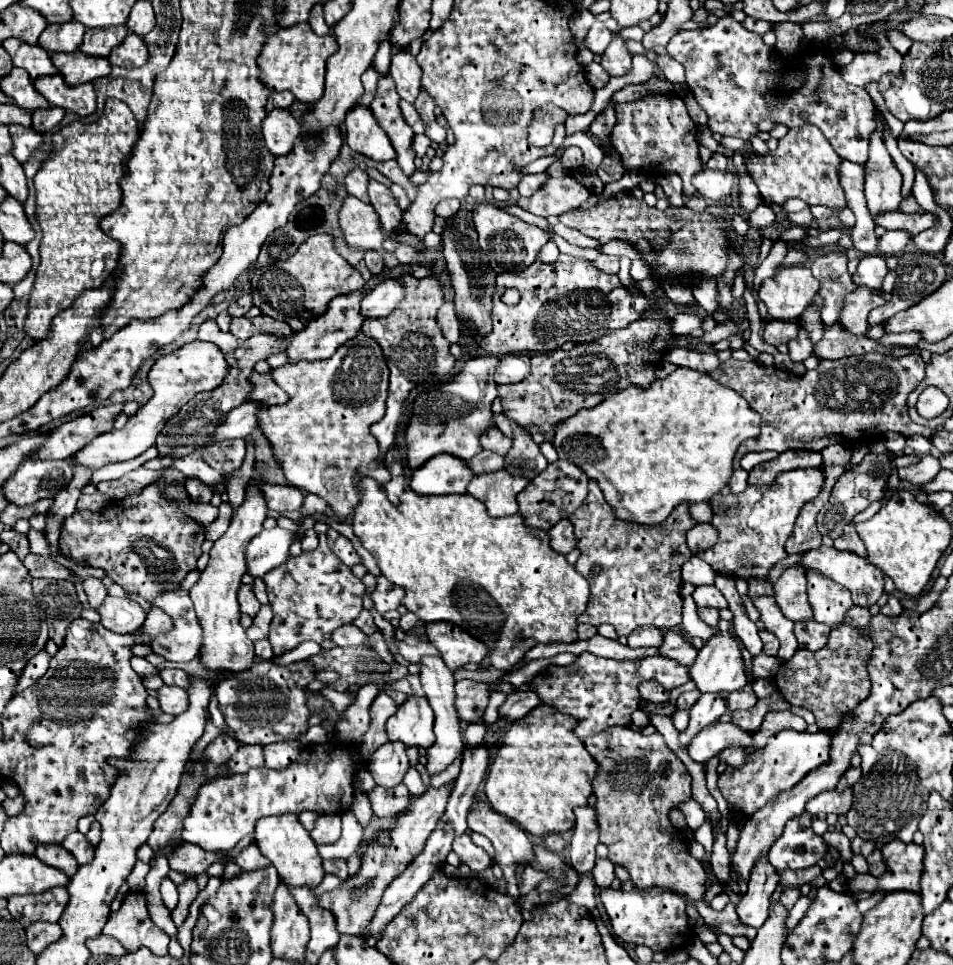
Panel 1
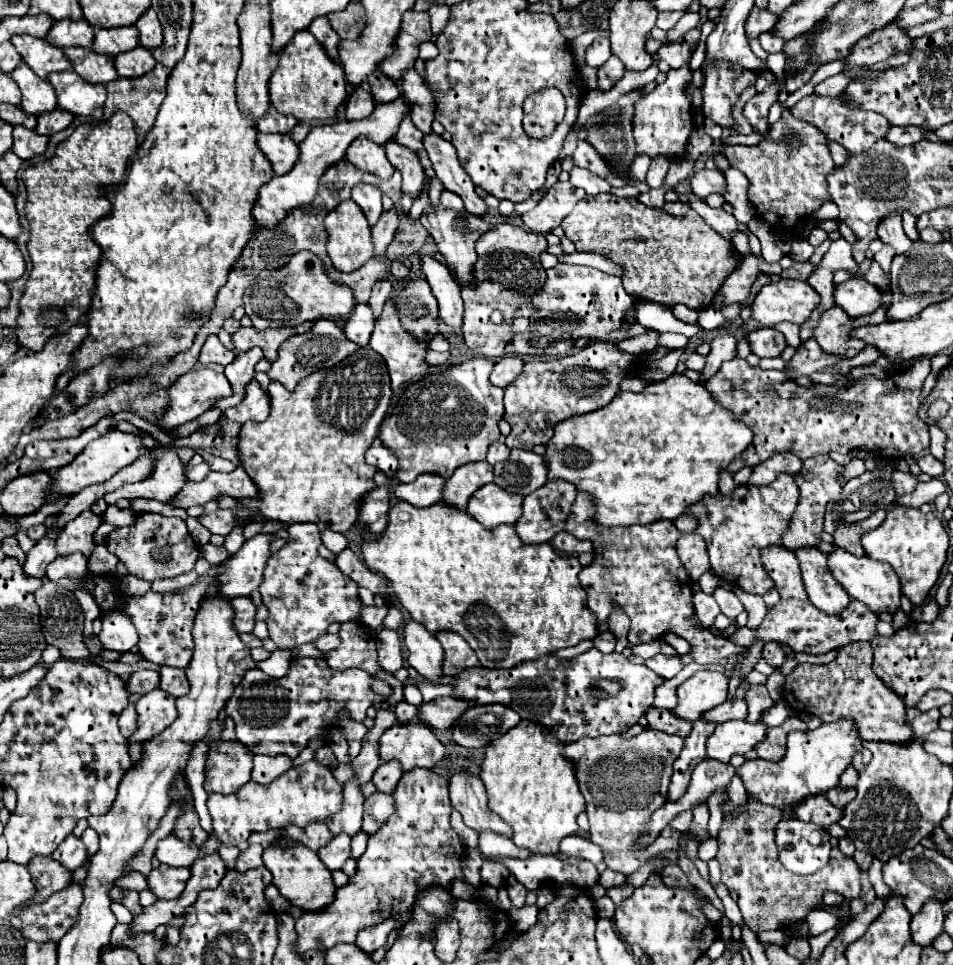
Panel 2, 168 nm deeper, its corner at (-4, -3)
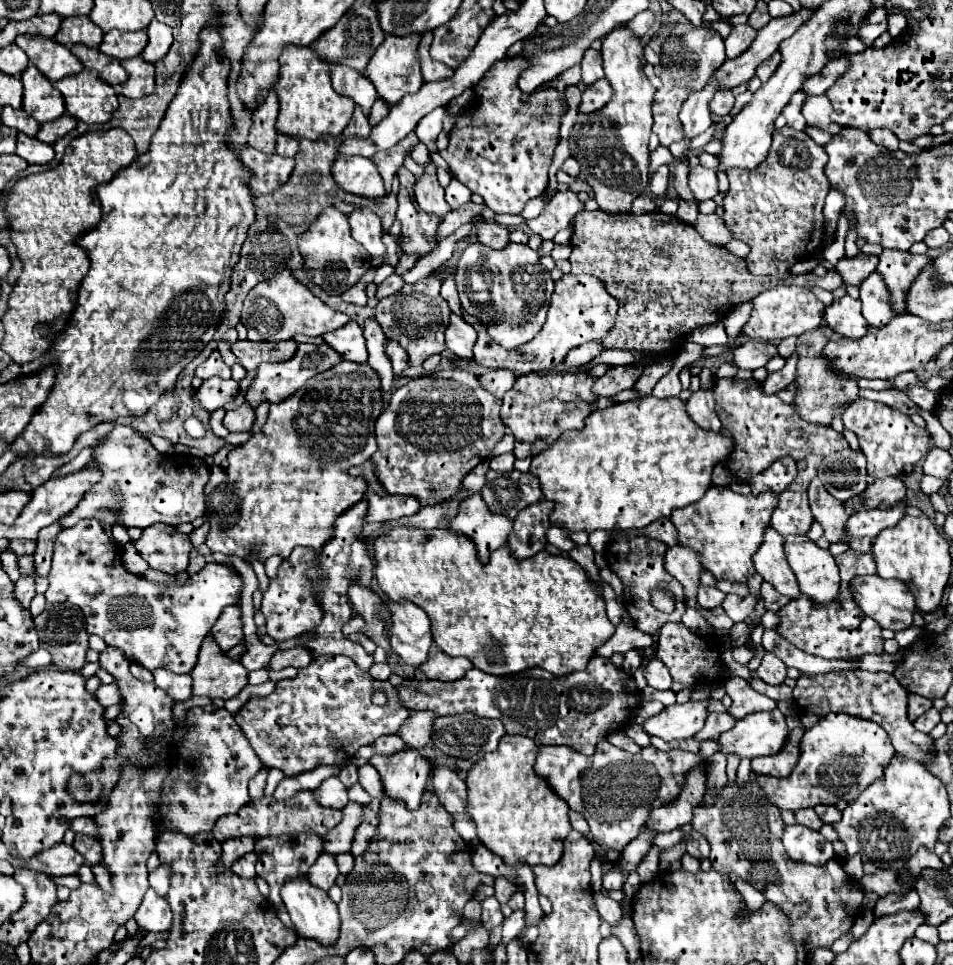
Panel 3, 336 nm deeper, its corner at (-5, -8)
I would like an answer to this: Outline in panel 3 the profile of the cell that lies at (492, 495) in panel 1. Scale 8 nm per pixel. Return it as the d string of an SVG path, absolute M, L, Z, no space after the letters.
M473 494L461 502L457 516L449 524L449 530L467 536L475 544L479 562L489 562L491 552L507 542L511 520L493 516L487 506L483 506L483 498Z

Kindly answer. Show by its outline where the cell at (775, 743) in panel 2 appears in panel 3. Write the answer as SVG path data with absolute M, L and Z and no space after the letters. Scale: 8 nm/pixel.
M795 728L791 732L791 738L787 738L787 746L783 748L783 754L775 754L775 758L753 758L751 770L755 774L773 776L773 778L787 778L799 760L799 742L803 736L803 728Z

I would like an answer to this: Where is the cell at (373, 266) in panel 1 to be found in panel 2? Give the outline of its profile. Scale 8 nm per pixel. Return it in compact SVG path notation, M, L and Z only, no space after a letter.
M384 277L384 279L380 279L380 281L374 283L374 287L372 287L372 297L370 297L370 301L368 301L370 307L374 309L374 317L378 317L378 313L382 313L382 307L384 307L384 303L388 301L390 293L392 293L392 281L390 281L388 277Z

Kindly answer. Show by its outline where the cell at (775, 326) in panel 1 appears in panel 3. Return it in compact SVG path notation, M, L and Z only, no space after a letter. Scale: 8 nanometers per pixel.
M743 342L733 350L733 364L739 370L757 370L765 366L773 356L777 356L775 346L767 346L767 342Z

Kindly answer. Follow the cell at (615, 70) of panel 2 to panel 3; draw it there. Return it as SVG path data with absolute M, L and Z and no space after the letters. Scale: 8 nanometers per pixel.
M599 80L583 90L583 98L579 104L579 112L591 114L601 110L611 98L611 86L607 86L607 80Z

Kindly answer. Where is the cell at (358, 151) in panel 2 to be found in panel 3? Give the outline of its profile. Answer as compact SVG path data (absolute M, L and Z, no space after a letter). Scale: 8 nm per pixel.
M337 156L331 166L331 176L335 184L355 196L381 198L385 196L383 180L375 170L375 164L363 156Z

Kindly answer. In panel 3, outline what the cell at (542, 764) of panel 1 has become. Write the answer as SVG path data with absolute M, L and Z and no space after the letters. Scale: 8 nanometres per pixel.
M505 734L499 742L499 748L491 754L485 754L479 758L467 774L467 814L473 818L477 826L477 840L489 848L493 854L497 854L507 866L553 866L559 862L563 852L563 838L569 834L569 810L567 804L561 798L555 798L551 794L551 788L543 778L535 778L533 764L535 764L535 750L539 746L531 738L523 736L509 736Z

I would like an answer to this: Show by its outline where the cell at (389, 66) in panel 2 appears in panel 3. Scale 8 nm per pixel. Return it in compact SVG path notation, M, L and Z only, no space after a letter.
M411 34L411 38L385 38L383 46L379 46L379 50L375 50L371 62L367 64L367 70L363 72L365 78L369 78L371 84L375 86L379 98L383 102L387 102L389 106L395 106L405 94L419 90L419 86L423 84L419 54L417 54L419 42L421 42L421 38L415 38L415 34Z

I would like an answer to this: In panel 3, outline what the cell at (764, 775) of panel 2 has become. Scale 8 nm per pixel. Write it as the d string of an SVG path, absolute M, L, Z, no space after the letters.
M831 712L823 716L813 728L805 730L801 740L801 756L791 776L787 778L759 778L759 786L775 806L781 810L815 808L817 804L835 804L845 788L865 790L875 780L883 778L883 770L895 758L895 748L887 732L871 720Z

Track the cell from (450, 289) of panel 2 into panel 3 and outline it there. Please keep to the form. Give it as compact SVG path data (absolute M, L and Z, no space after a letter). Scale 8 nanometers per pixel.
M451 316L451 322L447 326L447 348L457 354L459 358L471 360L473 358L473 346L477 342L477 332L471 324L467 324L463 318L459 316Z

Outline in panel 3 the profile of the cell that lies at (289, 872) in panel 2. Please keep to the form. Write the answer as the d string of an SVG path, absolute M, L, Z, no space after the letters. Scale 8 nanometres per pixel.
M305 876L303 878L291 878L291 882L285 882L283 890L281 890L281 898L283 898L283 904L291 916L293 928L295 928L299 938L315 940L321 946L333 946L337 942L339 926L341 926L337 904L321 890L315 890L315 886L311 886Z

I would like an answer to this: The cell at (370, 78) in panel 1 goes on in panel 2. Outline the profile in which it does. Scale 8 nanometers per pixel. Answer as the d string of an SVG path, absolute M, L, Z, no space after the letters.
M360 87L358 93L352 93L352 97L346 101L346 117L348 119L360 119L370 115L374 109L374 97L366 87Z

